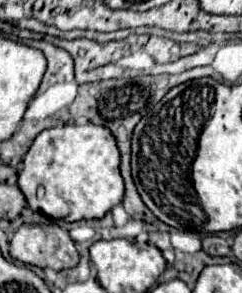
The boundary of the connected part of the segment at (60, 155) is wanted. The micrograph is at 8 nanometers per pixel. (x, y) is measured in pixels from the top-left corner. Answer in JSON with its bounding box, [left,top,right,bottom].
[17,123,123,221]

